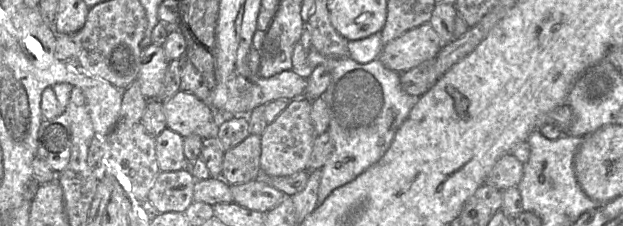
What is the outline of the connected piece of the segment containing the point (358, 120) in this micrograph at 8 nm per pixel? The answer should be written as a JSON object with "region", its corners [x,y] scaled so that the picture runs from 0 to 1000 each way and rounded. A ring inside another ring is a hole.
{"region":[[[494,102],[488,111],[480,190],[494,243],[501,310],[517,288],[531,332],[528,381],[514,429],[528,491],[525,584],[535,659],[515,743],[507,889],[510,916],[538,836],[567,801],[615,695],[637,575],[653,527],[668,434],[645,394],[642,323],[620,301],[607,261],[616,204],[610,146],[559,181],[560,248],[549,257],[518,248],[501,204]]]}

